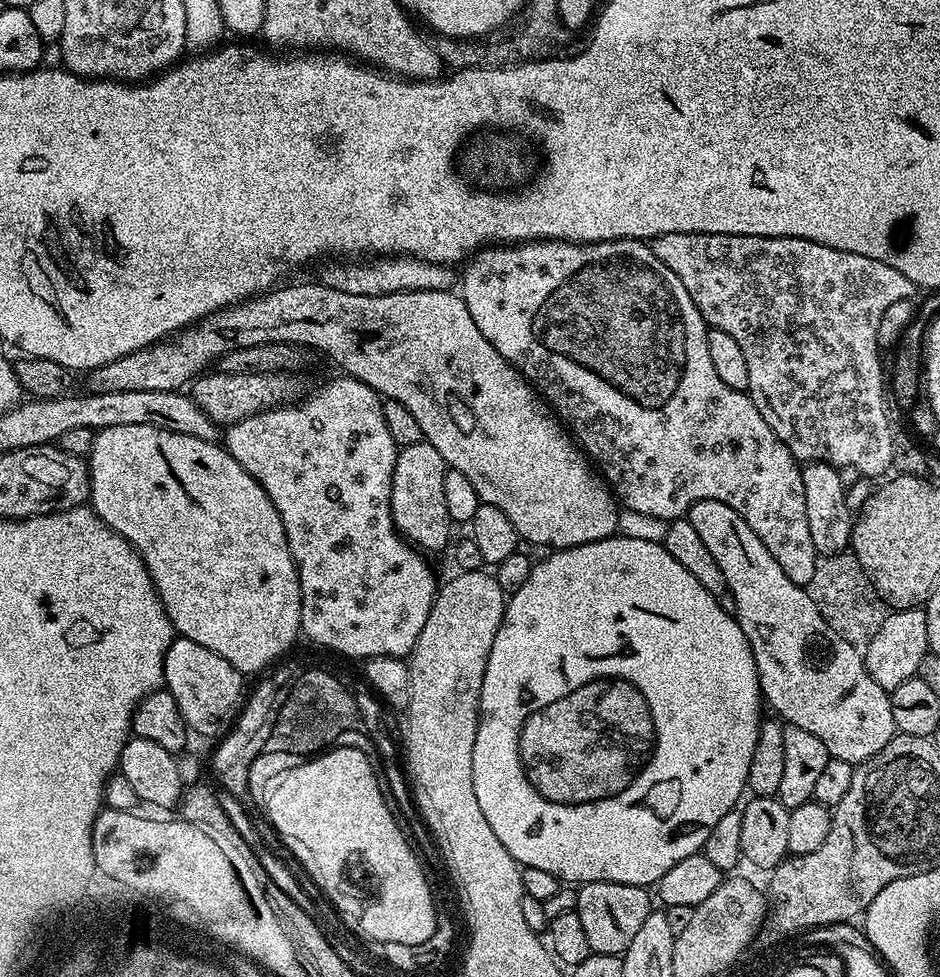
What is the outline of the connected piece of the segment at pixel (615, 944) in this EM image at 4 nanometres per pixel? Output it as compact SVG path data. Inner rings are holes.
M599 880L593 884L581 884L576 892L576 913L582 921L590 950L601 956L618 956L634 942L634 934L642 927L642 922L654 911L654 900L649 889L639 884L619 884L609 880ZM652 900L653 904L652 904Z

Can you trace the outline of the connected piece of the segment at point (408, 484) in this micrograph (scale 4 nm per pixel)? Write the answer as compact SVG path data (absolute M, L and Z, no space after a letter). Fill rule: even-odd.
M421 442L397 451L390 494L392 517L397 532L409 544L428 554L440 552L444 547L447 549L453 539L454 525L450 513L446 511L445 471L442 454L438 454L438 450L430 443Z

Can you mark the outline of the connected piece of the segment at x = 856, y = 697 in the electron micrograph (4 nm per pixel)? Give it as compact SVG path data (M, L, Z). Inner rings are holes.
M703 500L690 506L686 518L702 537L714 562L718 562L728 583L728 591L734 596L737 606L735 618L752 647L756 673L760 676L760 694L767 707L769 704L785 725L793 724L814 734L814 738L826 746L833 760L850 762L855 766L878 754L878 750L882 750L882 746L886 746L897 735L892 698L887 690L874 682L874 678L870 678L861 649L834 635L818 606L814 606L814 598L810 598L807 587L786 578L782 566L774 562L774 554L770 554L762 538L758 538L758 534L746 526L738 510L730 510L726 502Z

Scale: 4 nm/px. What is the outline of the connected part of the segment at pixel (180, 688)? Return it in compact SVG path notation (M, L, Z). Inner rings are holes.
M173 639L166 661L166 691L178 702L184 723L200 736L220 738L233 727L246 704L245 673L238 671L226 658L198 646L198 642Z

